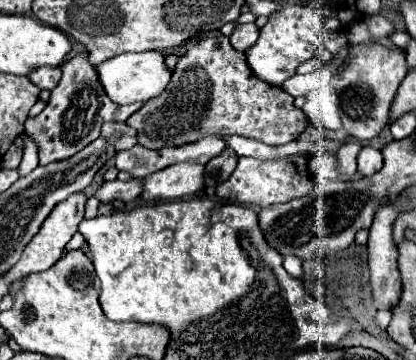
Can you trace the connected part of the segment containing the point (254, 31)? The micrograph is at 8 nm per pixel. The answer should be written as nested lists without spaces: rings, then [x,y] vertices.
[[[249,23],[249,25],[237,25],[233,29],[233,33],[229,35],[229,41],[233,45],[233,49],[237,51],[247,51],[259,37],[259,29],[255,23]]]

